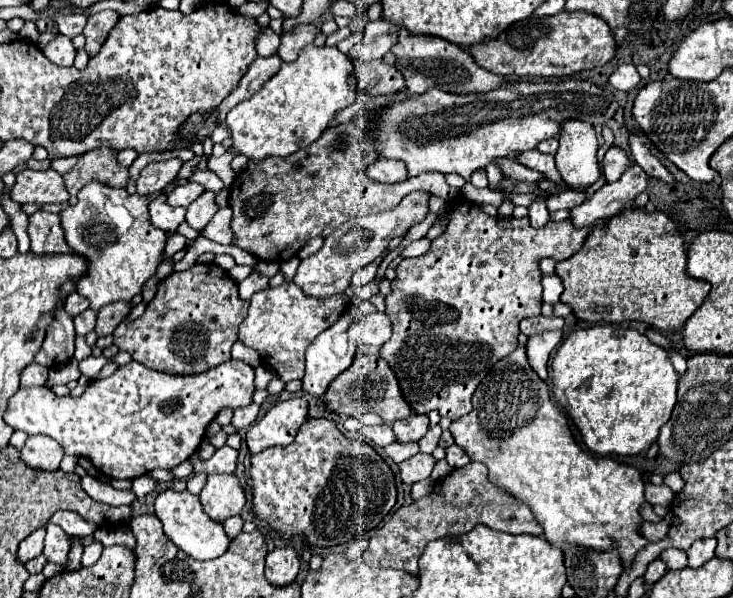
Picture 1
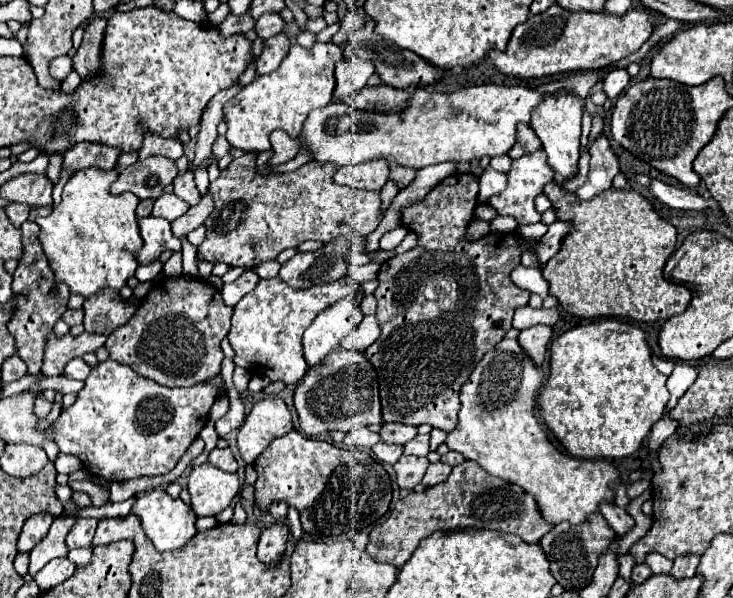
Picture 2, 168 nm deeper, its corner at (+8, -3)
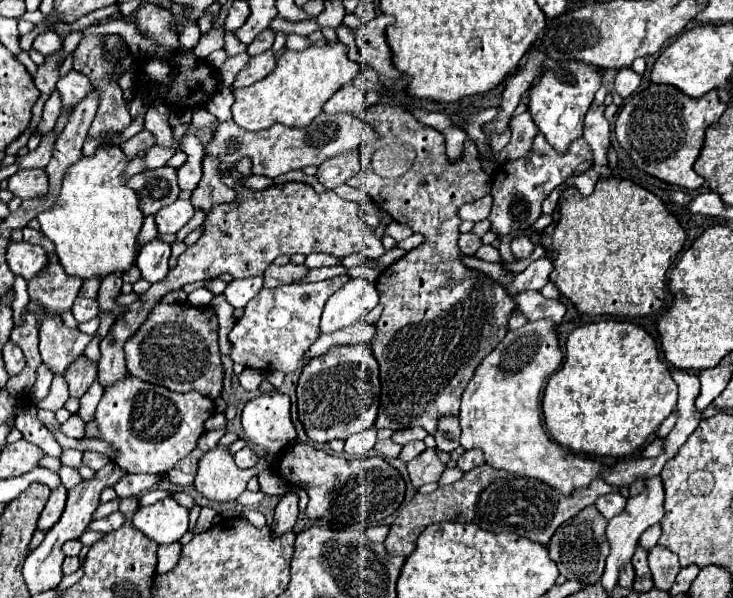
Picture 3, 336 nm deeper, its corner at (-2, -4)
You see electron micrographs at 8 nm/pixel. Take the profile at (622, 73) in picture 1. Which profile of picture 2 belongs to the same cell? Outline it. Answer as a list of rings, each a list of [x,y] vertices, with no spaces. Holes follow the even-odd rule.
[[[616,68],[604,76],[602,84],[604,84],[604,92],[608,94],[608,98],[618,98],[628,88],[630,76],[624,68]]]

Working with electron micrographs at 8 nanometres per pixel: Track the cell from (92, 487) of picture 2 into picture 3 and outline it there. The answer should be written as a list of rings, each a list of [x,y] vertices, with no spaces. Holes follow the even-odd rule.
[[[60,467],[60,471],[58,471],[58,477],[60,477],[60,481],[68,487],[68,489],[72,489],[72,485],[76,483],[76,481],[80,481],[80,475],[78,475],[78,471],[76,469],[72,469],[72,467]]]

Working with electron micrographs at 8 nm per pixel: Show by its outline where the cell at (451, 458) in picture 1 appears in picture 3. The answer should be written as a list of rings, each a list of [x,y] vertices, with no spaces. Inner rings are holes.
[[[472,449],[472,451],[466,451],[460,459],[458,459],[458,467],[462,469],[462,471],[470,471],[470,469],[474,469],[474,467],[478,467],[478,465],[484,465],[486,461],[484,461],[484,453],[480,453],[480,449]]]

